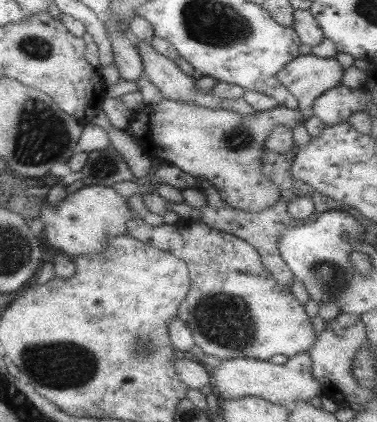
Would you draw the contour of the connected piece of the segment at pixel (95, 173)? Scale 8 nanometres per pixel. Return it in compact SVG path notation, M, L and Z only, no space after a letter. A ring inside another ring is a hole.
M110 142L98 146L99 153L91 153L89 161L81 170L85 186L113 186L119 181L135 181L135 175L115 147Z

